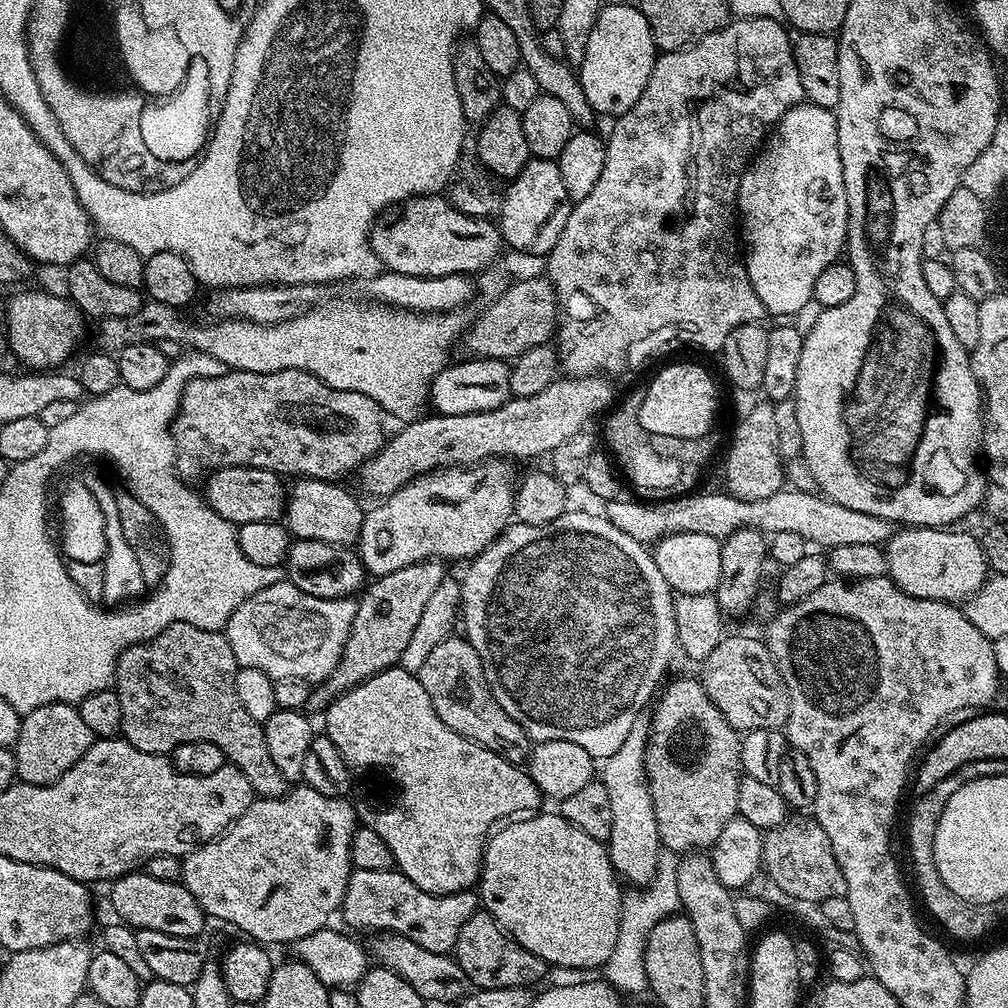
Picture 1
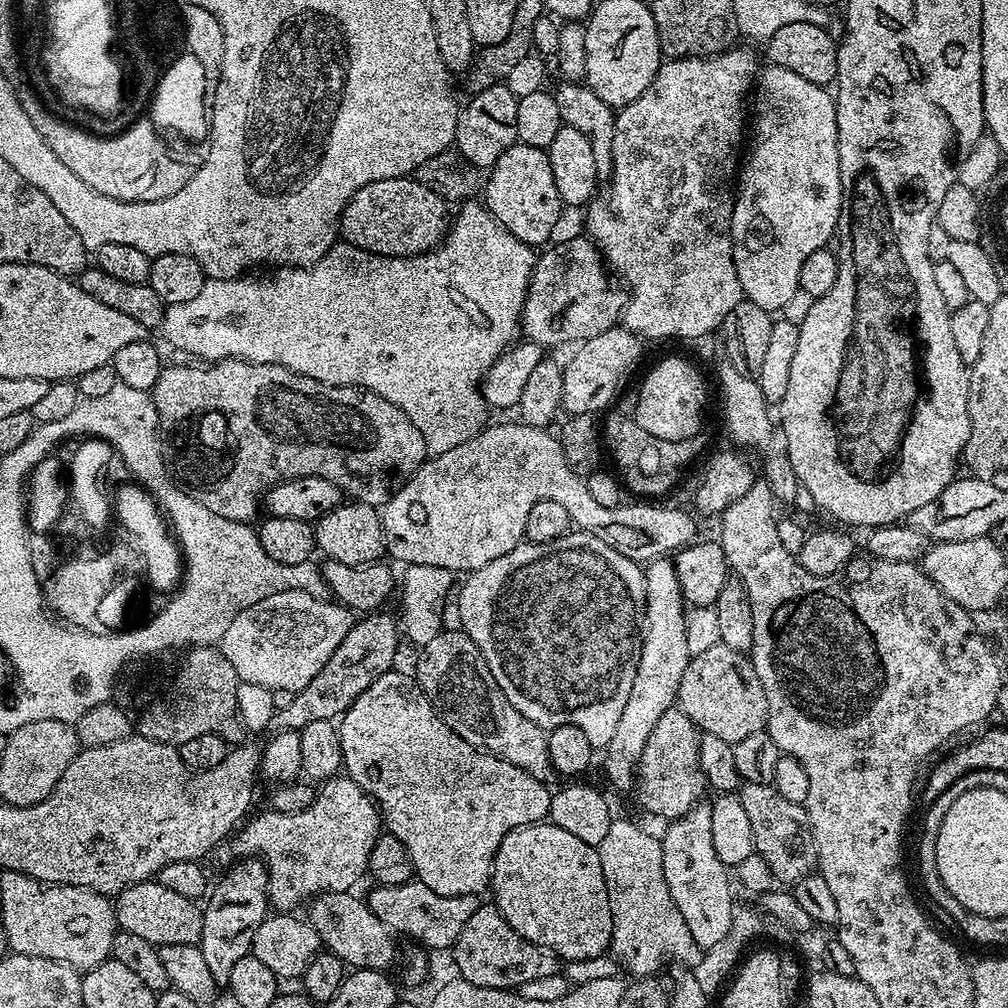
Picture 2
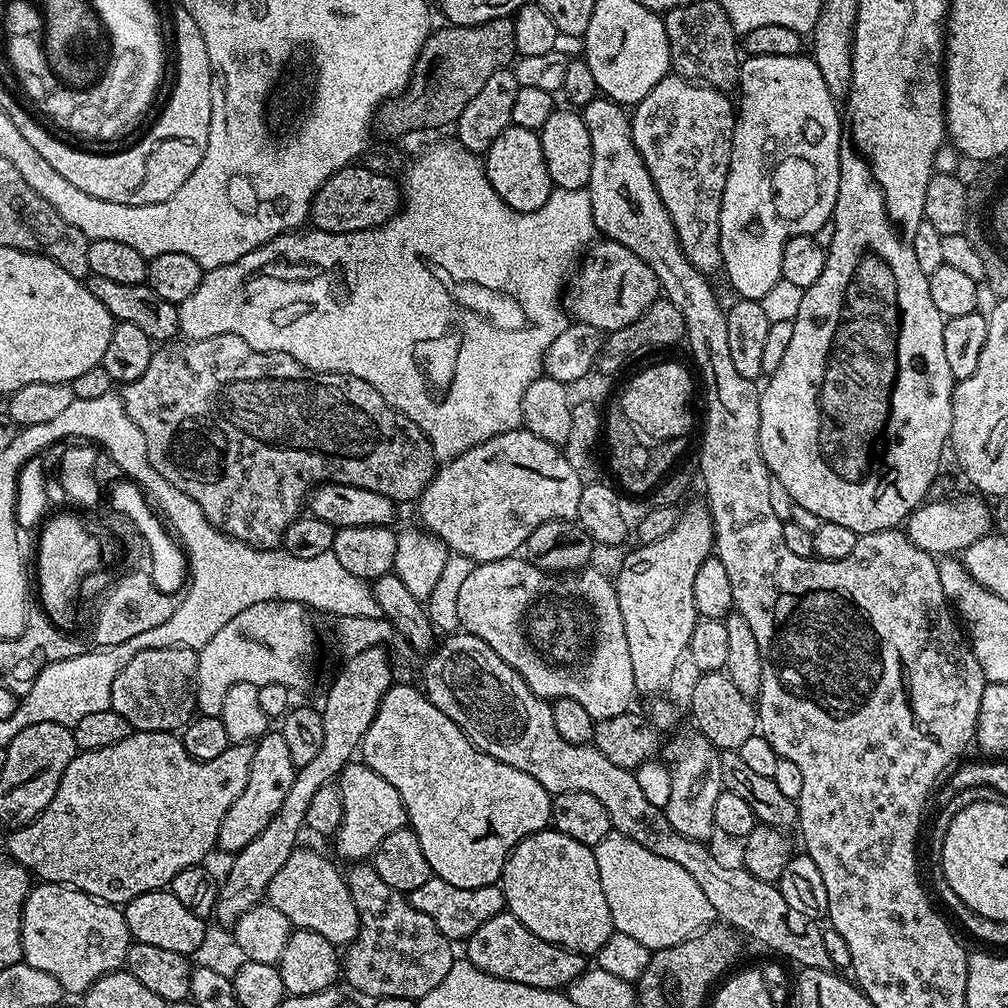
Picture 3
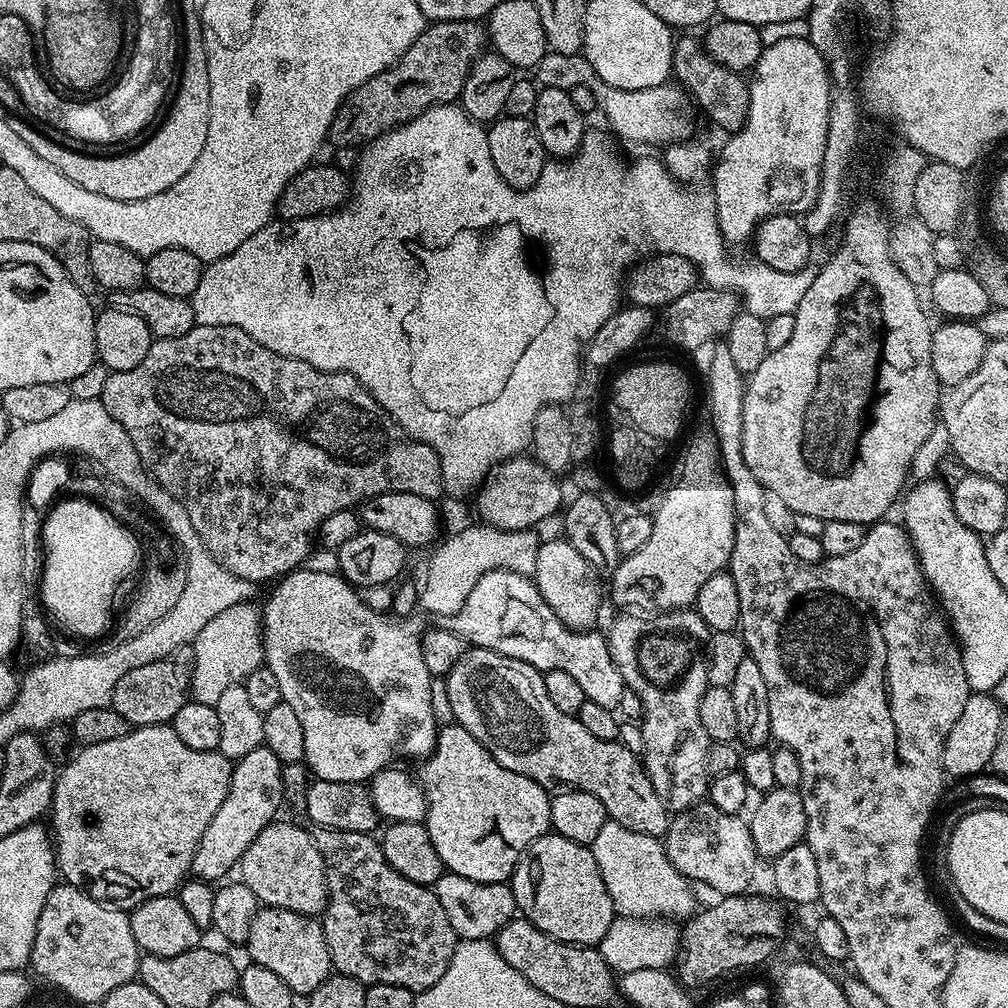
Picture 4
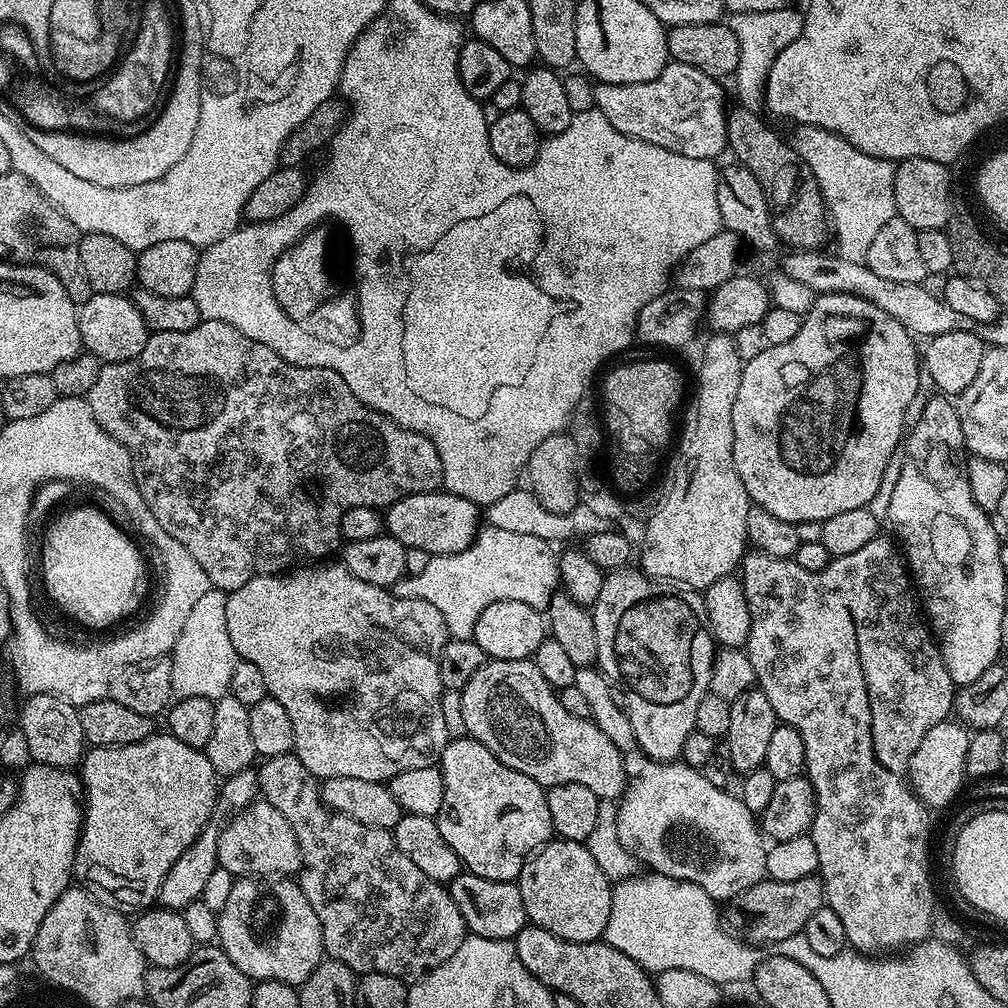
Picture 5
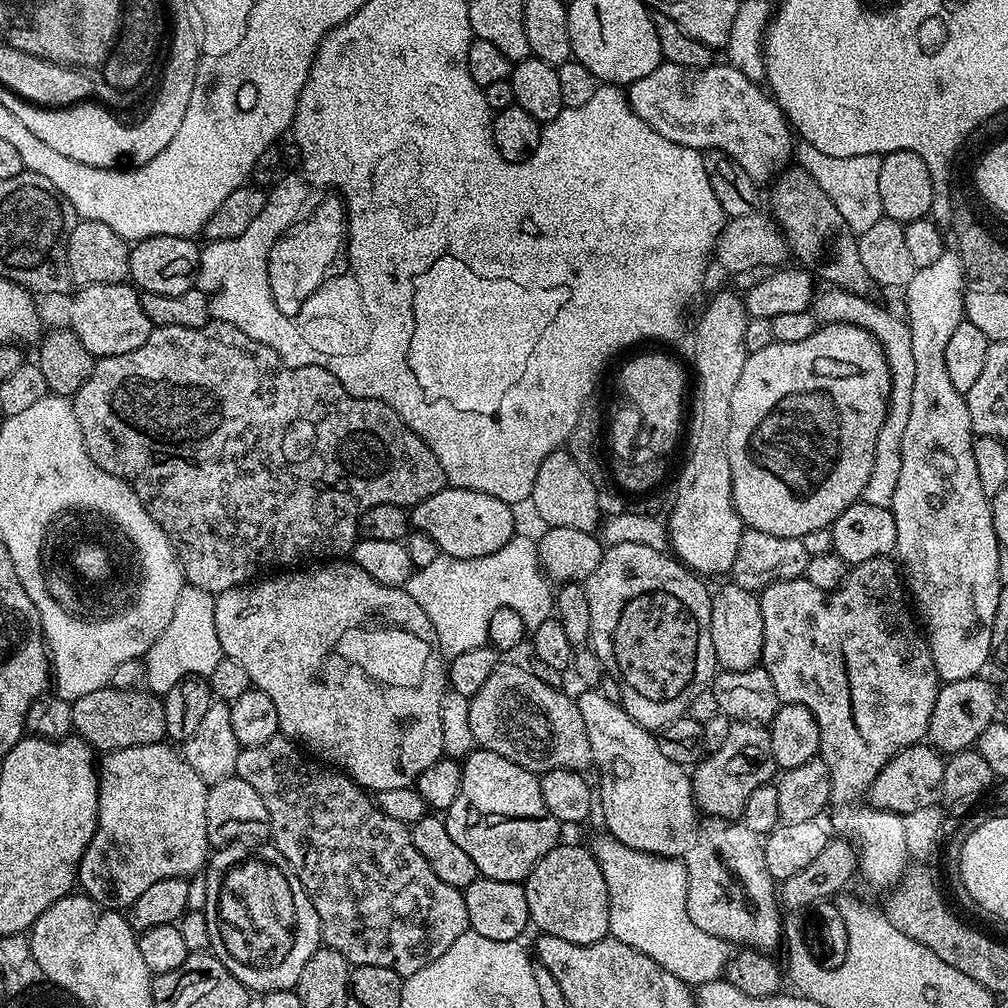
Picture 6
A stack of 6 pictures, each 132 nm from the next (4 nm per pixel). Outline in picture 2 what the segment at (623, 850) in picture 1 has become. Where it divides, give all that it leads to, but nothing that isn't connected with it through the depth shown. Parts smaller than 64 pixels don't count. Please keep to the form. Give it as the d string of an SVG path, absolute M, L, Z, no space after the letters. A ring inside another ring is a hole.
M668 558L651 561L644 574L644 589L638 674L634 674L634 686L630 686L630 698L626 710L622 710L618 727L614 729L614 738L610 738L602 752L604 772L620 792L628 792L631 788L633 791L642 750L646 750L646 742L650 742L650 734L654 734L654 726L658 726L662 714L677 703L682 674L686 674L690 659L686 650L686 601L679 586L675 563Z

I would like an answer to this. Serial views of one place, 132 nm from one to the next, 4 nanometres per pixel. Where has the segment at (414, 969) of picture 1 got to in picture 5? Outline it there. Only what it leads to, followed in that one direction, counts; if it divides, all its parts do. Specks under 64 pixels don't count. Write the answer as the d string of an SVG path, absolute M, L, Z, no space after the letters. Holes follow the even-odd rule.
M257 798L246 808L241 808L239 812L231 817L232 820L220 829L218 838L218 858L219 867L225 868L233 878L292 878L300 870L300 851L298 842L294 838L294 830L290 830L290 822L270 806L270 802L263 798Z

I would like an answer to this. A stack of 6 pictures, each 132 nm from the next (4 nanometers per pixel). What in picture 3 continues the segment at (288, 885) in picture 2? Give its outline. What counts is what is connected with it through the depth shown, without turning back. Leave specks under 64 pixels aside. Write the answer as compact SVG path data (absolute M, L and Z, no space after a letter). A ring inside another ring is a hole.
M349 762L338 775L338 787L342 798L342 822L334 833L336 852L347 862L360 862L371 857L376 847L394 830L408 824L408 811L402 798L382 774L374 774L363 762Z

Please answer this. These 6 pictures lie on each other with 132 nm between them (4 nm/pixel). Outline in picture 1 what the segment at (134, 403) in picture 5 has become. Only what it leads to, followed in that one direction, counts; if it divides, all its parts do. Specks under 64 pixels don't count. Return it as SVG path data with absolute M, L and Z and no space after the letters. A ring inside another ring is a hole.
M283 368L277 372L238 372L235 370L225 371L218 378L200 378L190 382L180 399L180 411L176 413L172 421L172 437L176 439L176 471L180 473L181 480L196 482L200 475L205 475L204 468L212 470L217 467L216 456L224 456L223 463L231 466L237 464L243 468L269 468L271 472L277 472L281 478L344 478L360 469L363 464L382 447L386 439L384 424L380 408L366 394L358 394L350 390L338 390L331 388L326 382L322 382L314 374Z

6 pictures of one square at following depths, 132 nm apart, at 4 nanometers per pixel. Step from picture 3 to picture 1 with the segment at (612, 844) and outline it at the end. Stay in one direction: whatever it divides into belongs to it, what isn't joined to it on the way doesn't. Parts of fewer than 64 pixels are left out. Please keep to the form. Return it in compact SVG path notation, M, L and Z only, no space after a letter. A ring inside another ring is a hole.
M664 850L659 856L656 867L656 877L649 884L628 890L623 893L620 902L620 925L618 926L618 942L611 952L610 958L605 962L602 976L607 983L616 989L617 993L625 997L636 996L648 992L648 979L646 978L646 938L650 938L650 930L662 922L662 918L673 916L680 908L678 898L678 884L676 882L677 857Z

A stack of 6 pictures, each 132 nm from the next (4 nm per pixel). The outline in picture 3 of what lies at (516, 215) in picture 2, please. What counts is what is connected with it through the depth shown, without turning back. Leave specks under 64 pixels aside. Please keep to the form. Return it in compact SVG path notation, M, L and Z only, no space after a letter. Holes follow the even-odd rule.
M509 126L494 138L482 163L490 186L494 186L494 194L498 194L506 206L519 212L533 212L546 206L546 198L550 198L554 185L550 170L546 170L546 158L542 158L539 132Z

